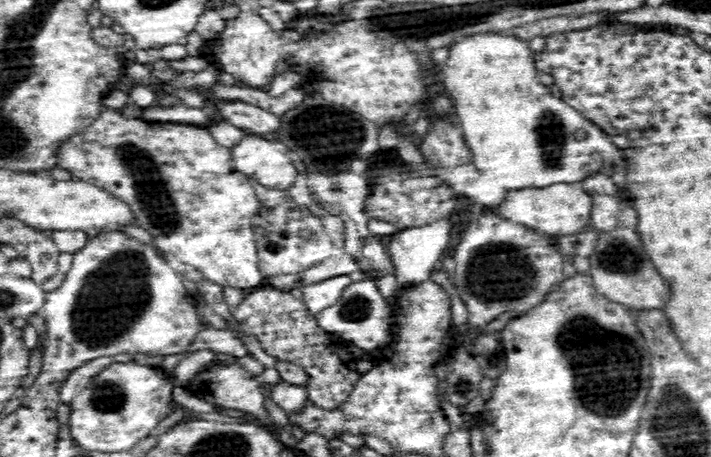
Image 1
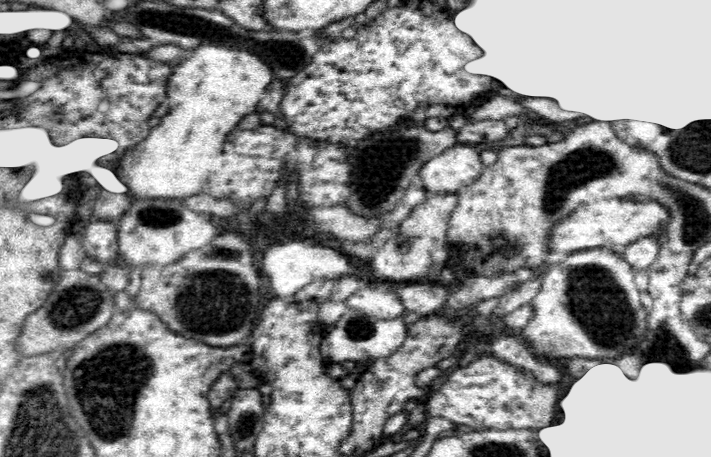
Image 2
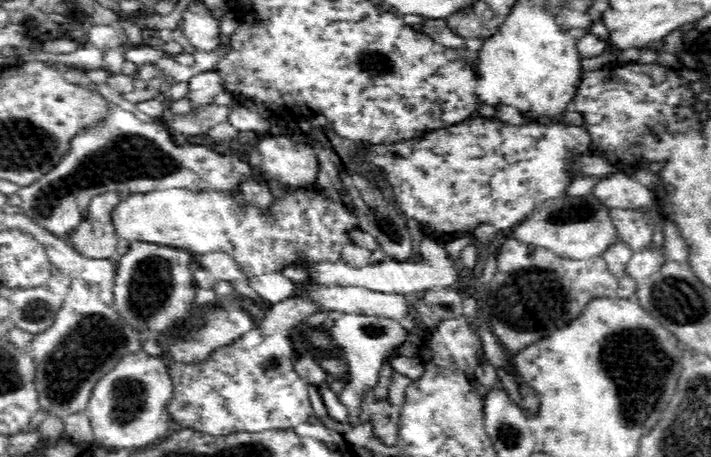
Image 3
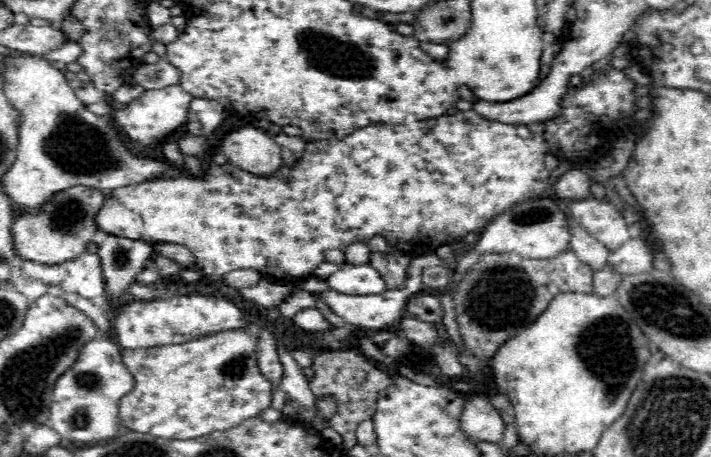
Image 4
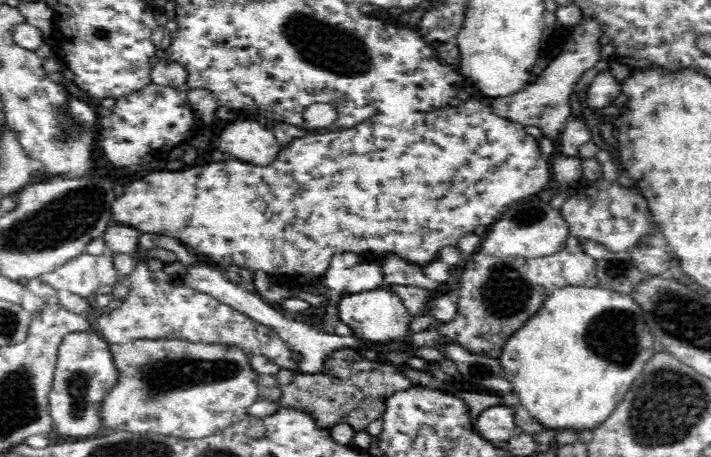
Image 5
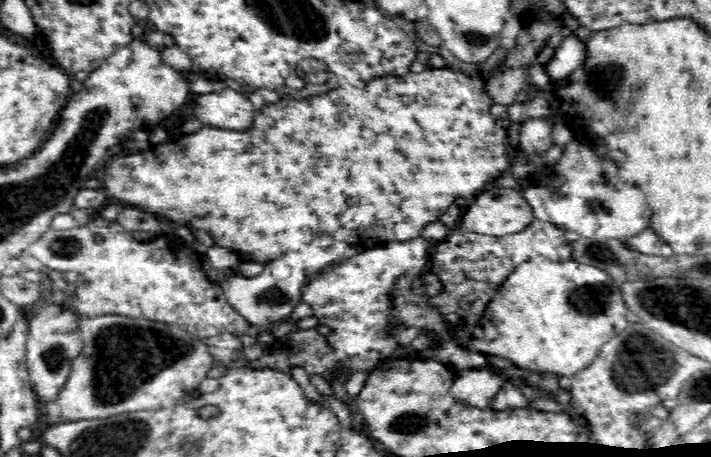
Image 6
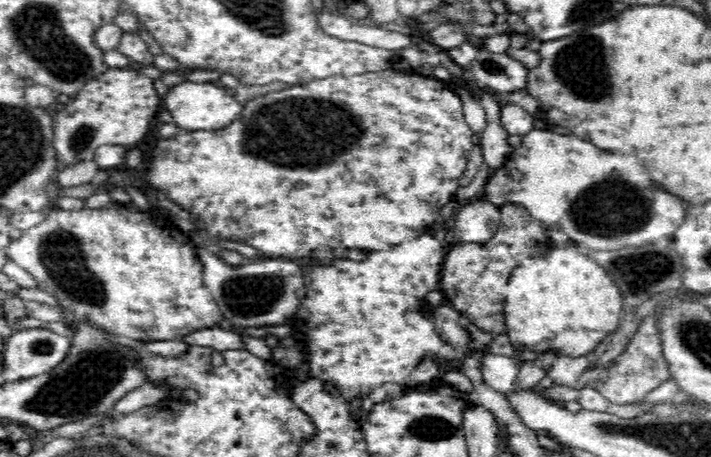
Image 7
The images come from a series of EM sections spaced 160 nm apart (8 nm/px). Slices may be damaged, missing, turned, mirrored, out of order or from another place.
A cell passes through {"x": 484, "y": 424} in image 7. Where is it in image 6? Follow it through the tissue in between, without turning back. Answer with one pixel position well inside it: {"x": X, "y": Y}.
{"x": 479, "y": 388}

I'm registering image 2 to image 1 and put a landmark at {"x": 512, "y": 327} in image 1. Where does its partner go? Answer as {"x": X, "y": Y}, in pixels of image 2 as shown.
{"x": 199, "y": 357}

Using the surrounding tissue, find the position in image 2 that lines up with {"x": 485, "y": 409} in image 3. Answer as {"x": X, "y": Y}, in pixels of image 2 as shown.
{"x": 258, "y": 410}

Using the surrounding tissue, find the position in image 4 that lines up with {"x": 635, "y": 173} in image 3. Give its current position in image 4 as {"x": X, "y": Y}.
{"x": 603, "y": 175}

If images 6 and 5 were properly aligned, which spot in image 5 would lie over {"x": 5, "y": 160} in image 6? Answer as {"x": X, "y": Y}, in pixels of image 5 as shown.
{"x": 35, "y": 183}

